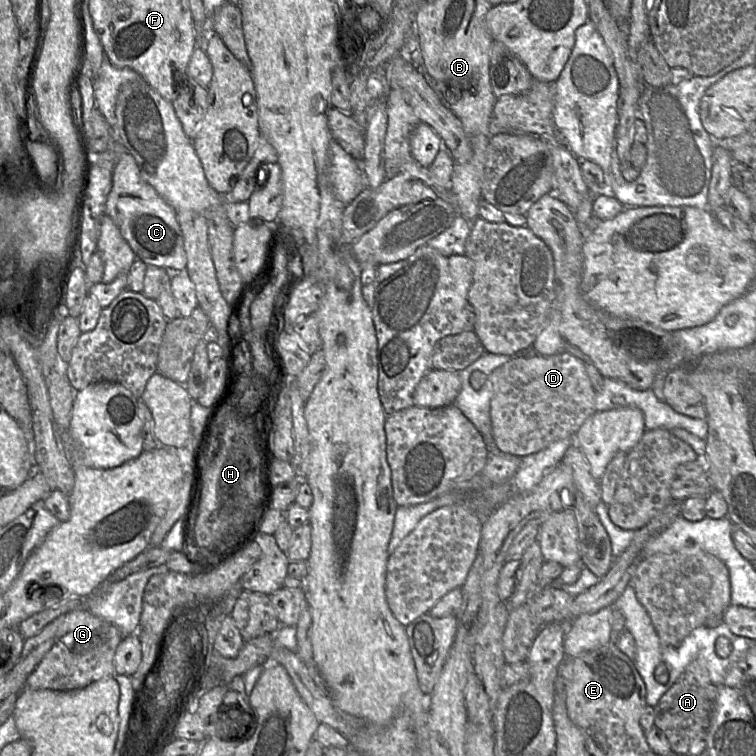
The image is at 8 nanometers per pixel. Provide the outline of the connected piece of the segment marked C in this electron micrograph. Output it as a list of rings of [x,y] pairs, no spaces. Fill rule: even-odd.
[[[128,152],[120,155],[114,167],[112,188],[105,204],[105,215],[112,218],[122,237],[146,266],[163,267],[169,271],[185,271],[187,255],[177,213],[141,178],[135,159]]]

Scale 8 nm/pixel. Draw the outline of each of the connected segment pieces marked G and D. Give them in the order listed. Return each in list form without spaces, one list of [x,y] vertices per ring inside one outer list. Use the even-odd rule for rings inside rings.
[[[88,609],[65,613],[56,642],[27,677],[24,689],[71,691],[84,688],[105,677],[114,677],[114,655],[122,639],[116,626],[93,615]]]
[[[564,351],[552,356],[518,354],[492,374],[491,421],[498,451],[525,457],[551,443],[575,438],[583,423],[596,412],[595,390],[576,357]]]

